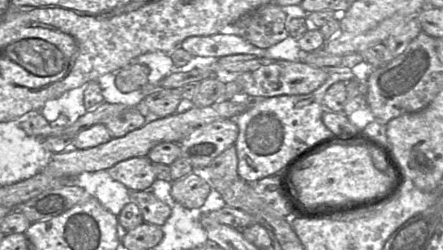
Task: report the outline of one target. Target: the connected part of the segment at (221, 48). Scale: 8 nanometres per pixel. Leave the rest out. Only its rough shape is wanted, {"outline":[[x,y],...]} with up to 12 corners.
{"outline":[[230,29],[188,37],[180,46],[192,56],[216,58],[235,54],[262,57]]}

